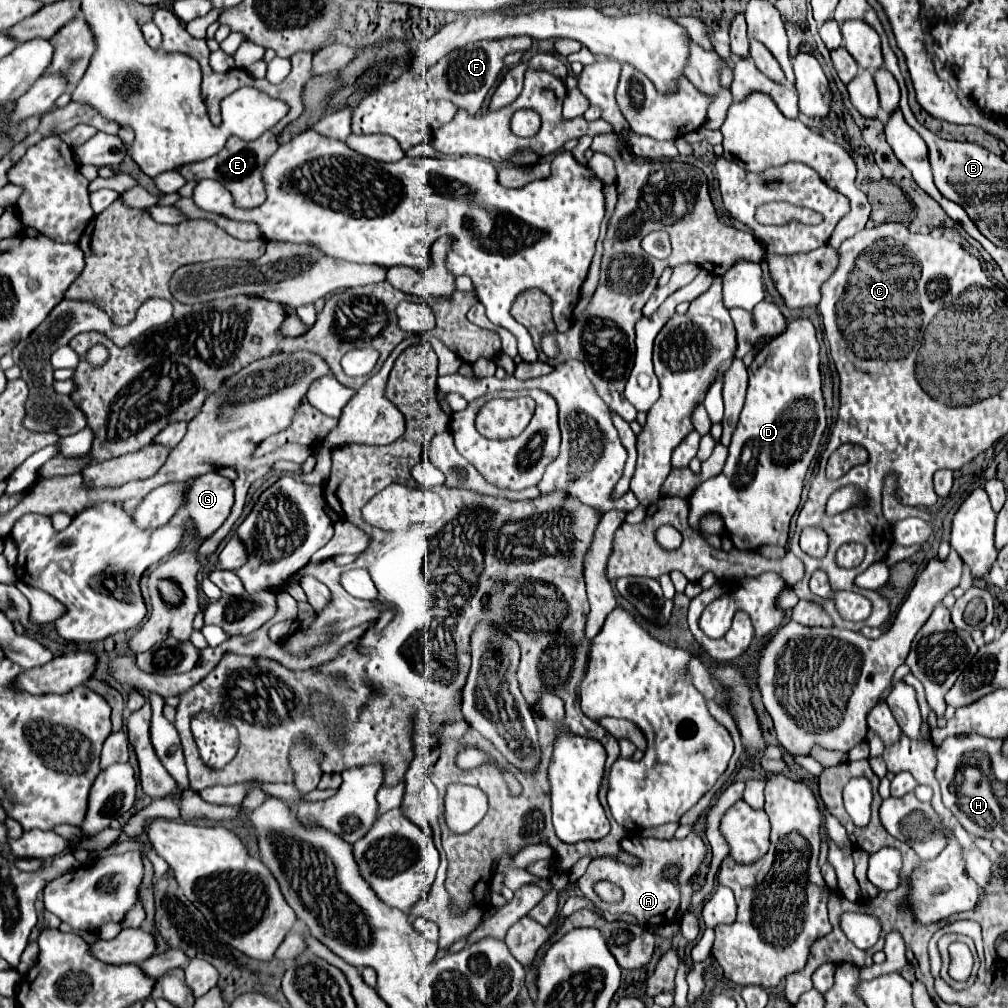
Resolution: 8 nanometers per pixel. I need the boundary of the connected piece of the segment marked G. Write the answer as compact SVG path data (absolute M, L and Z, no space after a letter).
M207 472L191 478L185 494L185 510L203 542L227 520L233 506L233 482L217 472Z

